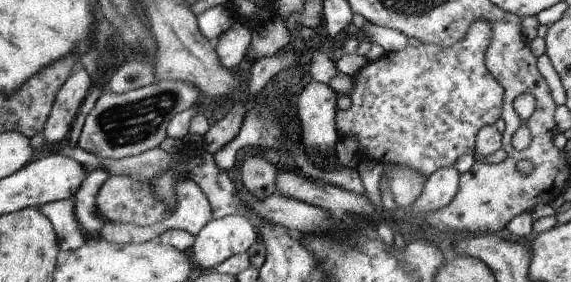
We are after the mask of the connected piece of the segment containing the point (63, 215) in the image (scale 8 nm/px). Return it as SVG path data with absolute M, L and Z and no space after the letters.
M76 197L58 199L39 206L39 210L47 216L57 235L60 250L74 250L85 244L85 238L78 228L74 213Z

